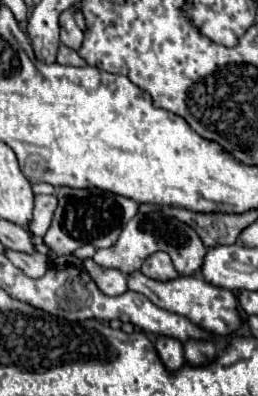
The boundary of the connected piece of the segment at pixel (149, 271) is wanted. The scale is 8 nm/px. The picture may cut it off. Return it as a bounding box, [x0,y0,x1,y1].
[141,253,179,281]

